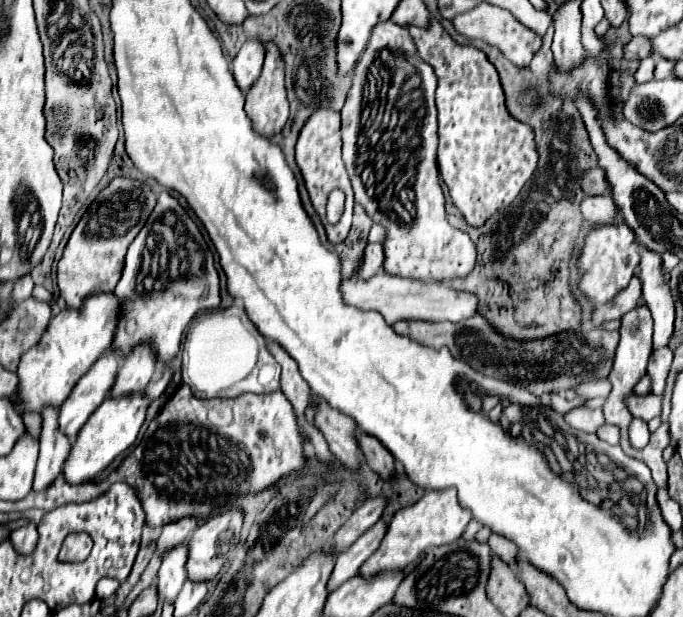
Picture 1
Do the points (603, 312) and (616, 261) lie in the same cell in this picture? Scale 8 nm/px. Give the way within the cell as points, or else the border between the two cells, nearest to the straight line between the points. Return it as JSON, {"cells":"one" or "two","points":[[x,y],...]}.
{"cells":"two","points":[[596,305],[611,301],[622,288],[629,284],[631,277],[638,271]]}

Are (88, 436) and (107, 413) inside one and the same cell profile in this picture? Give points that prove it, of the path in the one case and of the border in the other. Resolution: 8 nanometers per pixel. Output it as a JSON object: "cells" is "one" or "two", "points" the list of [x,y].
{"cells":"one","points":[[97,421]]}

